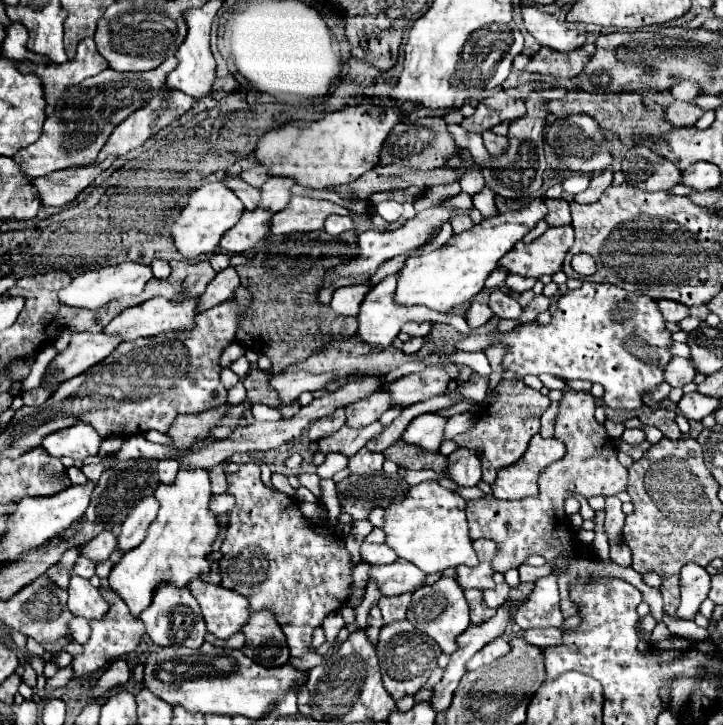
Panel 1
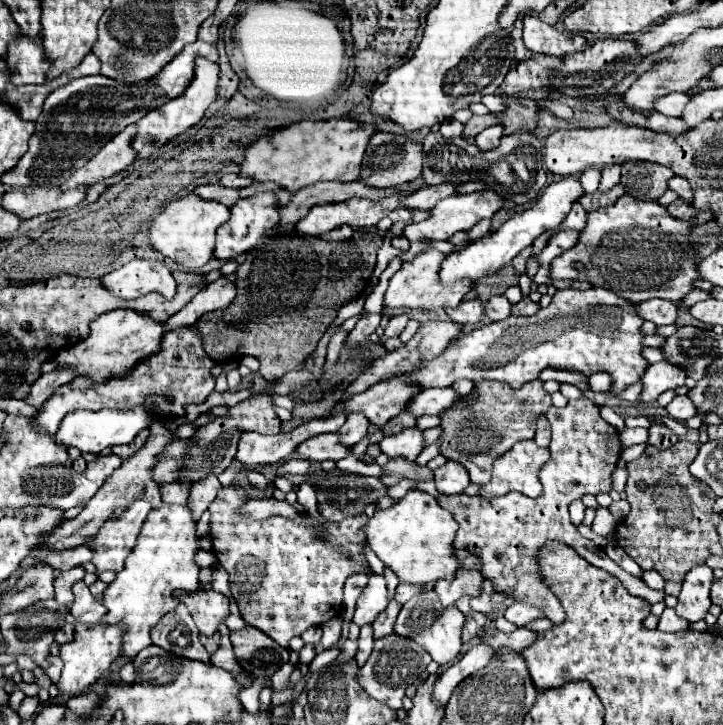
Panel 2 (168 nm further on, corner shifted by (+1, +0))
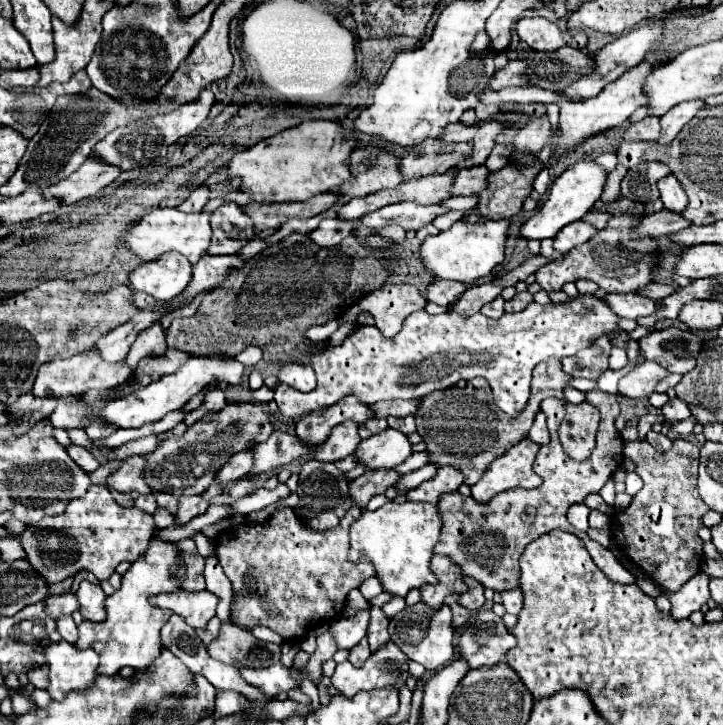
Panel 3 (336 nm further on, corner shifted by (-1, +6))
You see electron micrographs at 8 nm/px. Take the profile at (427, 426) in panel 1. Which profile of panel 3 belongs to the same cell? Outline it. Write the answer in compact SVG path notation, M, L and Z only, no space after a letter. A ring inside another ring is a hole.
M393 428L361 440L357 448L357 460L369 468L393 468L405 462L411 454L413 444L409 442L409 438Z

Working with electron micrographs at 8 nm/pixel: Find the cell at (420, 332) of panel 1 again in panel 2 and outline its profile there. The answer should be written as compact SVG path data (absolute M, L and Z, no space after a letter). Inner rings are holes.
M405 312L403 314L397 314L397 316L391 316L389 318L389 324L387 324L385 332L383 332L383 336L379 338L379 342L385 344L387 338L397 338L403 332L403 328L407 326L407 322L409 322L409 316Z

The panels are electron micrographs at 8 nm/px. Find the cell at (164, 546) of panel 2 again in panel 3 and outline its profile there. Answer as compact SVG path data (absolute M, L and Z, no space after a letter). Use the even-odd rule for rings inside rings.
M153 538L147 552L121 578L121 588L115 594L105 598L107 620L101 623L84 620L79 624L79 648L95 648L101 656L99 674L117 674L123 666L131 666L135 670L147 668L155 656L161 652L161 626L171 618L171 610L163 610L149 602L151 596L159 592L175 592L181 588L185 580L185 564L179 556L179 548L175 542L165 542L161 538Z

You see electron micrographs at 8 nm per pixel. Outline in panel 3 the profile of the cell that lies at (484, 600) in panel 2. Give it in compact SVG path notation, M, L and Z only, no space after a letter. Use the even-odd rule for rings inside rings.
M465 578L465 584L469 586L469 590L465 594L461 594L459 604L469 608L471 612L479 612L483 608L483 604L485 604L485 596L483 596L485 588L477 580L473 580L473 578Z

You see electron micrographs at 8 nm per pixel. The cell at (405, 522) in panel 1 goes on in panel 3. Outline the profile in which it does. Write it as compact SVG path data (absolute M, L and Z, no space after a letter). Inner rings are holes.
M387 502L381 508L377 508L375 512L363 512L361 518L357 518L351 524L351 552L349 552L349 560L351 562L359 562L361 554L367 554L367 558L371 558L373 566L377 568L377 578L383 584L383 590L391 592L393 596L407 596L407 592L411 588L421 588L423 584L437 584L437 576L433 574L429 562L433 558L433 548L439 542L439 532L441 532L443 520L439 516L437 504L429 504L429 502Z

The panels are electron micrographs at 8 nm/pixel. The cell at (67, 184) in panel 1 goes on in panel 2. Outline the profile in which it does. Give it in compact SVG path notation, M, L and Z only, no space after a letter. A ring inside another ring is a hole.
M25 188L25 190L9 190L3 196L3 208L17 214L23 220L49 214L53 210L75 208L85 198L85 188L75 188L69 192L61 192L59 188Z

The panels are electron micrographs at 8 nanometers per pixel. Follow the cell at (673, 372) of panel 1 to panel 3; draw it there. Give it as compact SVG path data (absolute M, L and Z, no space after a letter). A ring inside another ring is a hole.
M645 362L643 366L635 368L627 376L619 380L619 394L631 398L631 400L645 400L653 394L655 386L667 378L669 372L655 362Z

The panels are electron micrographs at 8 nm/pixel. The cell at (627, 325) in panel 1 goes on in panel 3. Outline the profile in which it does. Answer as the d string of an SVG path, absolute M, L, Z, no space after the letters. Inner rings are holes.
M579 294L563 304L537 304L531 302L523 312L503 314L497 320L489 320L483 314L473 314L469 318L461 318L459 314L437 314L431 316L425 310L417 310L411 314L401 332L393 338L383 338L375 326L359 326L341 346L327 346L325 350L315 350L311 356L311 366L317 374L317 388L303 394L287 384L279 384L275 388L275 402L285 418L297 418L305 412L313 412L317 408L327 408L337 404L341 398L353 394L365 404L375 404L381 400L395 398L423 398L435 390L453 388L459 380L471 380L481 376L489 382L493 390L495 404L507 412L509 416L517 416L527 398L529 398L529 382L531 370L547 360L547 358L565 358L575 356L579 350L589 348L599 336L611 334L611 346L627 350L629 348L629 332L619 328L619 316L609 308L609 304L595 294Z

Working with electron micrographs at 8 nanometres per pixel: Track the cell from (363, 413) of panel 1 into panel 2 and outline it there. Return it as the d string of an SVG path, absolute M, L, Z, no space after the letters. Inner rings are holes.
M357 412L355 414L349 414L347 416L347 422L341 426L341 430L337 430L339 442L343 442L343 446L351 448L359 440L365 438L367 428L369 428L369 420L363 414L357 414Z

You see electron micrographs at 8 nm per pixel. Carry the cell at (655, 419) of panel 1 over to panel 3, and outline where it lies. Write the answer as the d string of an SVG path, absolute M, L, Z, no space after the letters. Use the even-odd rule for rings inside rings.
M651 430L645 438L647 438L647 442L649 442L653 448L657 448L659 452L665 452L665 450L669 450L669 448L673 446L673 442L671 442L665 434L661 434L661 432L653 432L653 430Z

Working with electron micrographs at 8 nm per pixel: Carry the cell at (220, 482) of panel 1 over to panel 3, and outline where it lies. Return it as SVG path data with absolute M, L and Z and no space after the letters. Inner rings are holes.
M195 494L195 496L181 496L179 500L179 510L175 514L175 522L177 524L185 524L191 518L203 514L209 508L209 502L203 498L203 494Z

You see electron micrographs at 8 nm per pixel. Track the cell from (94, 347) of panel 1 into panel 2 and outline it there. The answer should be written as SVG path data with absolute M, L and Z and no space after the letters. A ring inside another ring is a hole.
M57 370L57 372L49 372L43 374L29 390L25 402L31 404L33 408L37 408L37 412L43 410L43 402L55 392L55 388L67 384L69 380L73 380L73 372L71 370Z

